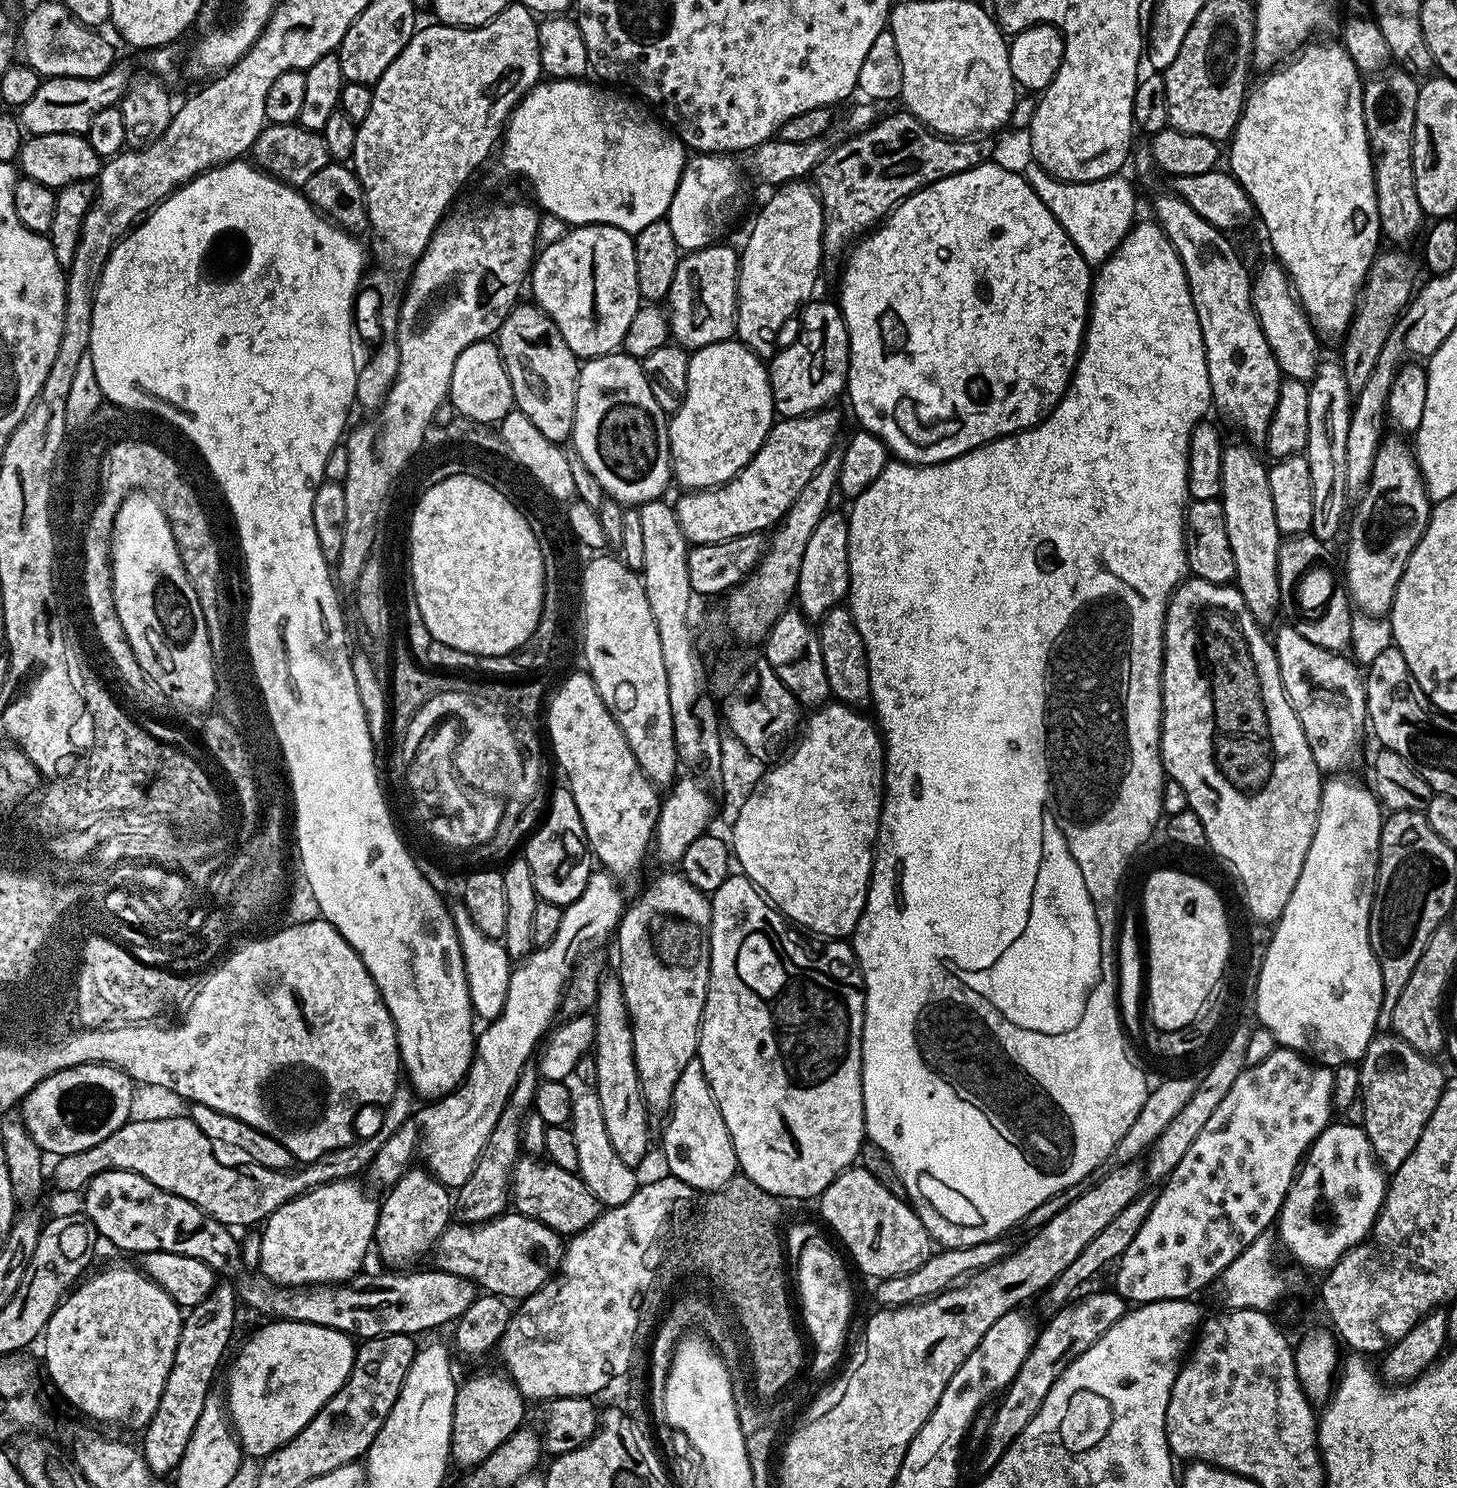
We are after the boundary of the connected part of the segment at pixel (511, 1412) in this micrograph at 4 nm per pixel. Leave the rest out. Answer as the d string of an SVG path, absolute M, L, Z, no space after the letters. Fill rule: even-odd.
M503 1371L476 1372L465 1384L463 1381L457 1387L454 1398L451 1459L455 1463L457 1460L464 1470L484 1461L525 1423L524 1404L526 1397L520 1393L519 1386L512 1381L511 1376Z

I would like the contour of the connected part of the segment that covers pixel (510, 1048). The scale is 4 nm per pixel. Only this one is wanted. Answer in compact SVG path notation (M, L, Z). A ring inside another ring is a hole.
M593 871L586 882L586 890L582 890L579 898L561 911L554 938L550 938L548 944L533 947L513 967L510 986L506 990L506 1004L496 1020L485 1023L481 1032L479 1029L474 1040L472 1065L462 1083L447 1096L425 1103L428 1104L425 1108L417 1107L414 1115L398 1126L386 1142L382 1142L370 1163L374 1179L381 1180L384 1186L395 1184L413 1167L415 1160L412 1159L417 1152L424 1159L423 1167L445 1188L458 1190L464 1185L500 1117L502 1105L520 1077L521 1069L531 1054L533 1057L538 1043L549 1029L552 1015L561 1009L564 990L578 954L587 949L584 947L591 940L604 940L615 933L626 907L626 899L616 884L619 884L617 877L611 872Z

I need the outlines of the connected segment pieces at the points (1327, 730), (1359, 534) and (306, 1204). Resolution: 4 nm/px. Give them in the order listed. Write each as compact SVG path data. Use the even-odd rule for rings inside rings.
M1283 627L1274 635L1274 647L1284 693L1302 722L1310 754L1314 754L1321 773L1339 773L1355 758L1360 735L1366 732L1368 711L1361 669L1347 655L1322 650L1310 638L1302 638L1296 628Z
M1382 439L1380 449L1374 458L1370 478L1359 496L1360 501L1357 504L1355 501L1350 512L1350 519L1346 524L1348 549L1344 552L1344 580L1348 583L1349 594L1352 595L1353 602L1351 601L1351 603L1363 615L1380 618L1391 613L1392 599L1398 590L1398 582L1402 578L1404 567L1414 546L1418 546L1418 542L1426 530L1430 515L1428 491L1424 488L1424 479L1420 473L1420 467L1416 464L1413 449L1409 445L1407 448L1400 440Z
M355 1179L330 1181L318 1185L278 1206L267 1220L263 1221L260 1241L262 1250L258 1261L259 1271L269 1276L276 1284L331 1284L339 1285L347 1282L353 1275L361 1271L360 1263L364 1260L368 1248L373 1247L376 1235L376 1219L380 1213L379 1203L368 1197L368 1192Z

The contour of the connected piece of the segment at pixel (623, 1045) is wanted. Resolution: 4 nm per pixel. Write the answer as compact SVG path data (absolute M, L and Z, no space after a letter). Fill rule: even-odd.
M605 974L600 978L594 1005L596 1038L594 1055L596 1057L596 1079L594 1089L601 1103L602 1119L606 1135L614 1153L626 1164L635 1169L648 1152L649 1115L638 1082L638 1070L634 1062L634 1042L632 1041L632 1022L628 1018L626 998L622 994L620 977Z

